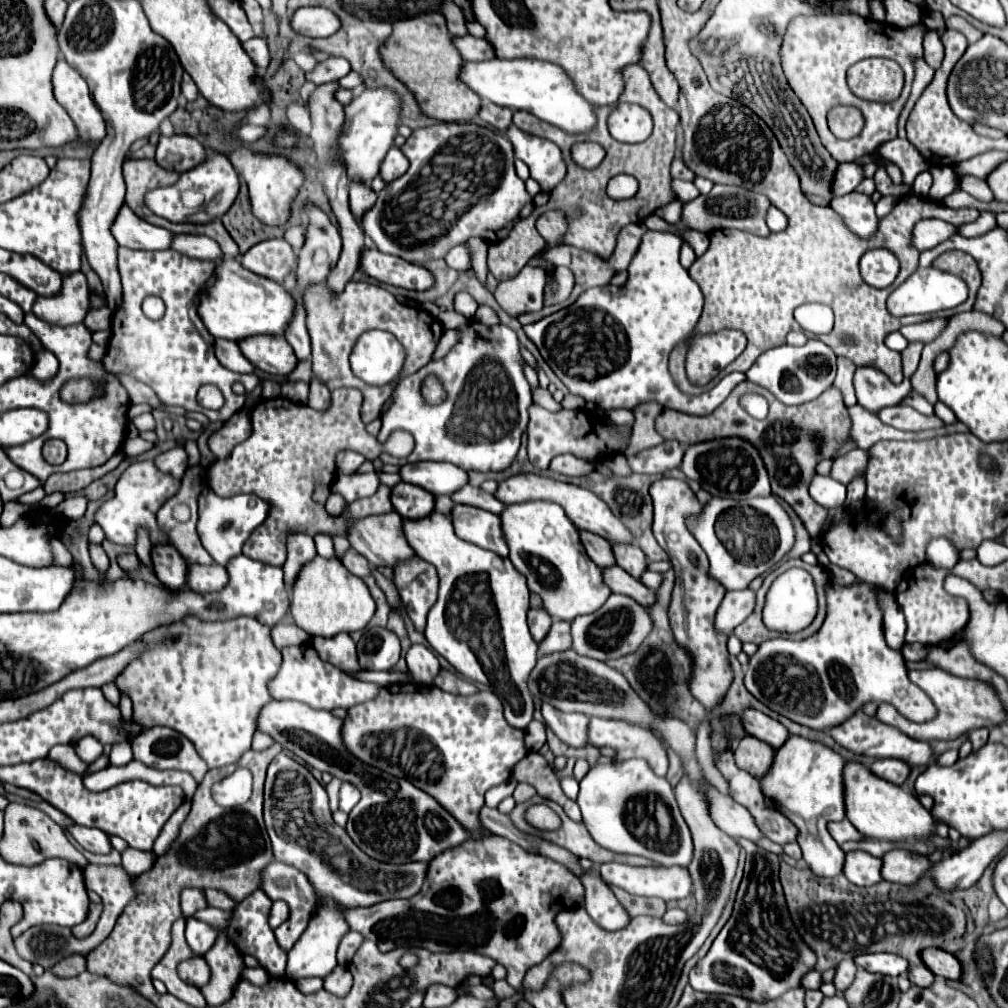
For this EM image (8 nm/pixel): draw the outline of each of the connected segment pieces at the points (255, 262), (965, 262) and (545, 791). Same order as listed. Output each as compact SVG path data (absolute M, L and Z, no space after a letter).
M269 239L253 245L247 253L243 253L239 263L261 277L283 283L291 269L295 269L297 257L285 239Z
M958 250L948 251L936 259L936 265L934 266L942 271L952 272L952 274L964 278L969 288L969 297L967 297L964 303L953 309L939 313L939 317L950 318L957 313L971 310L975 305L977 292L982 282L981 272L973 257Z
M535 751L527 753L527 757L523 757L523 759L513 767L513 777L515 777L519 783L529 783L529 785L533 785L541 797L559 803L559 805L563 807L563 811L569 815L569 819L581 821L579 805L561 791L559 779L557 779L555 771L547 765L547 761L543 759L543 755L539 755L539 753L535 753Z

